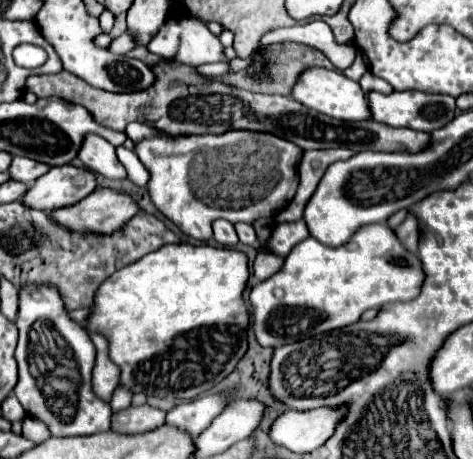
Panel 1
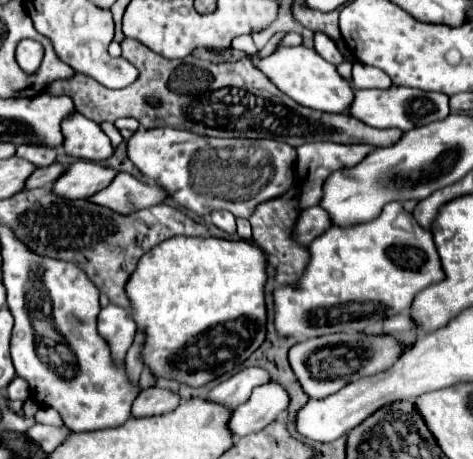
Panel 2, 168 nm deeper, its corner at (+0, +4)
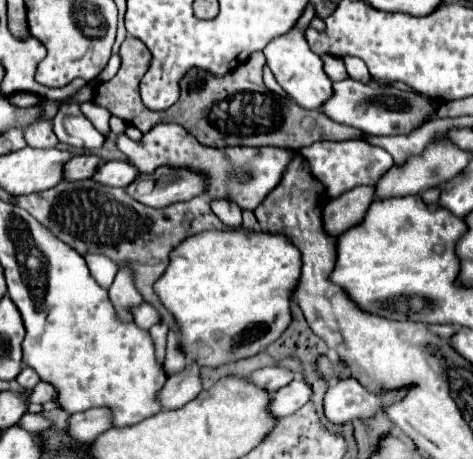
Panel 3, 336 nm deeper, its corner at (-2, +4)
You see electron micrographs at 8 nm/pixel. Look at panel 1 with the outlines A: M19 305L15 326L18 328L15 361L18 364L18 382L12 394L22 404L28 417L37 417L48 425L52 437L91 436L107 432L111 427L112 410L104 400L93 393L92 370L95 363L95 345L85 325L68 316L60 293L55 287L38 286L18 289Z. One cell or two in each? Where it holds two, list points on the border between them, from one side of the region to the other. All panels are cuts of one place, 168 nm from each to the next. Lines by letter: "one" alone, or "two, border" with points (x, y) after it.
A: one

